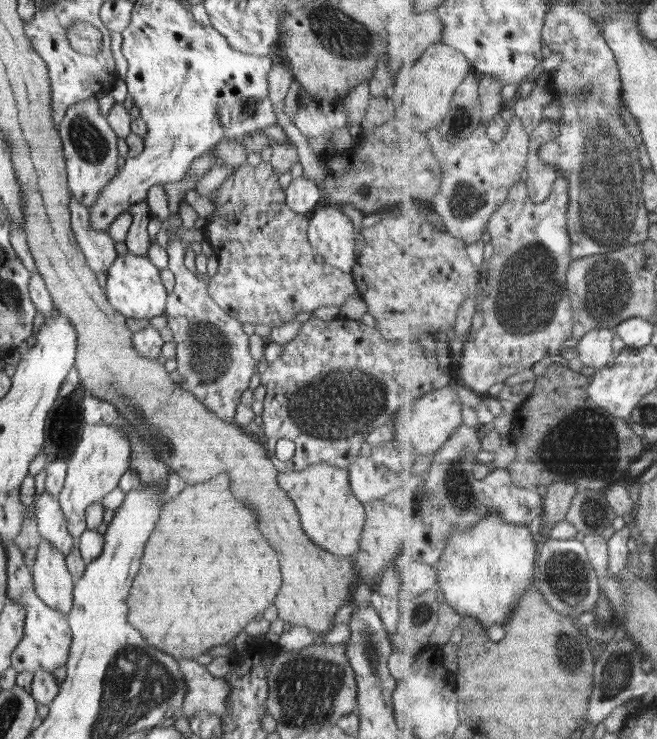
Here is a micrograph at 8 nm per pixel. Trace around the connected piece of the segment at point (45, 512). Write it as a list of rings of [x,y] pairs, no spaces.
[[[44,492],[35,501],[34,516],[42,538],[48,539],[63,555],[70,554],[74,537],[68,531],[66,516],[60,509],[58,496]]]

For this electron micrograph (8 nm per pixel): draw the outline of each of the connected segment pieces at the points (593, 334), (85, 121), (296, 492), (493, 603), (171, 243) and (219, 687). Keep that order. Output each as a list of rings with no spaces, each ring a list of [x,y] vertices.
[[[594,329],[577,343],[577,347],[587,370],[601,369],[615,362],[614,330]]]
[[[97,99],[68,106],[58,126],[66,160],[68,188],[87,210],[90,210],[92,203],[98,199],[102,187],[112,180],[118,171],[118,147],[116,146],[118,139],[107,118],[98,109]]]
[[[317,463],[302,471],[278,472],[277,482],[298,508],[300,524],[312,542],[339,557],[350,557],[358,552],[365,523],[365,508],[355,498],[356,492],[349,483],[346,469]]]
[[[495,511],[468,530],[454,530],[437,565],[441,573],[440,591],[462,616],[482,620],[486,628],[494,624],[503,626],[512,618],[528,589],[537,583],[540,551],[541,542],[528,524],[514,524]]]
[[[182,225],[169,228],[170,238],[166,239],[165,248],[168,253],[168,268],[174,273],[175,285],[168,293],[166,303],[167,327],[176,342],[177,371],[182,376],[179,386],[186,390],[210,412],[214,412],[220,420],[234,425],[236,408],[240,404],[240,396],[249,387],[255,374],[257,361],[249,350],[249,336],[242,328],[243,323],[222,310],[208,294],[208,280],[194,275],[185,265],[184,256],[188,246],[197,247],[203,240],[202,230],[185,229]]]
[[[176,659],[180,672],[186,680],[186,695],[184,695],[183,708],[186,718],[204,710],[219,718],[223,718],[228,711],[228,695],[232,688],[224,678],[214,677],[208,672],[206,666],[194,659]]]

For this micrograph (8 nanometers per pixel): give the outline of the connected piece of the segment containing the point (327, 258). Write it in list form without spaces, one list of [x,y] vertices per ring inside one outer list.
[[[322,203],[309,215],[309,244],[324,262],[351,273],[354,257],[354,224],[337,205]]]

